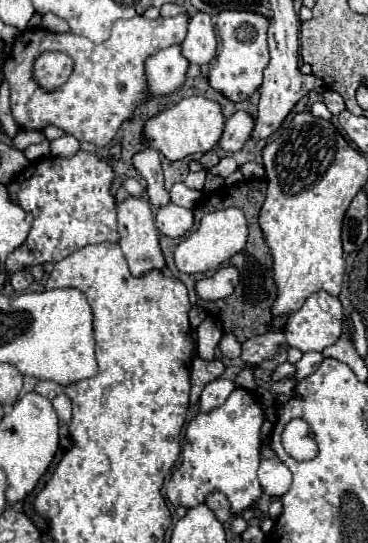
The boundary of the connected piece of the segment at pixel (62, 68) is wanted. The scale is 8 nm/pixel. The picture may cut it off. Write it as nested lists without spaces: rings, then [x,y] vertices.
[[[48,51],[34,61],[32,75],[34,81],[44,91],[56,91],[58,87],[62,87],[62,83],[66,83],[72,69],[74,69],[74,61],[66,53]]]

